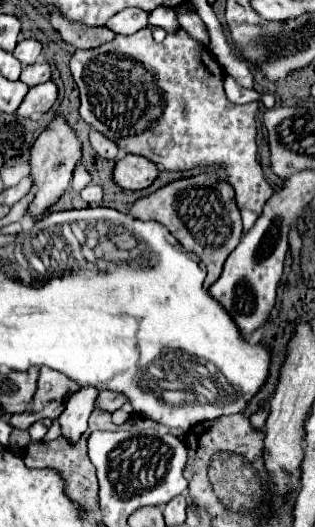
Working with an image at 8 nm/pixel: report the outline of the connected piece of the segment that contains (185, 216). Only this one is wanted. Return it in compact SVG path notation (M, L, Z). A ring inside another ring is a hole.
M209 169L201 175L171 181L159 191L143 199L137 199L131 205L129 215L143 221L153 219L153 221L163 223L189 253L195 253L207 267L203 289L209 289L219 279L225 259L239 245L241 235L243 235L241 213L235 203L233 187L227 181L221 181Z

